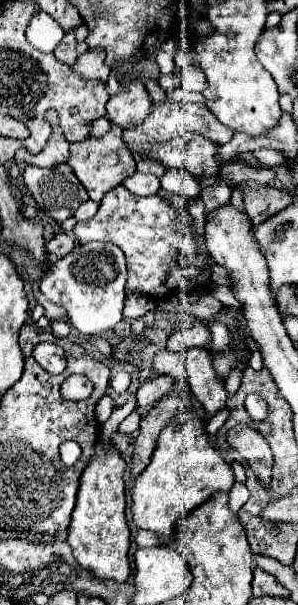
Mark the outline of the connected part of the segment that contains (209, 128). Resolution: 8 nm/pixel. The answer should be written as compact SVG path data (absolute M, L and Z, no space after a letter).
M159 101L159 103L153 103L151 105L151 115L147 115L147 119L139 125L139 127L131 127L127 131L123 131L123 141L129 145L129 147L137 147L139 143L149 143L149 145L159 145L159 143L165 143L177 135L183 135L183 133L199 133L199 135L207 135L207 139L213 139L213 141L229 141L233 137L233 131L229 127L223 127L213 113L209 113L207 109L195 109L195 111L189 111L187 105L179 103L179 101Z

